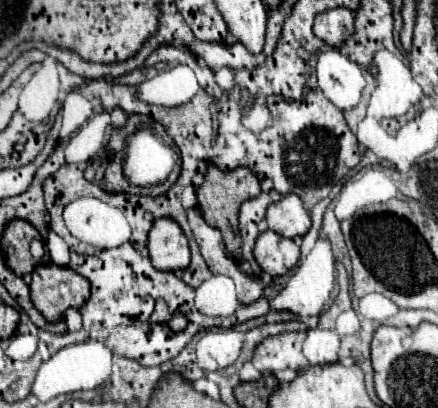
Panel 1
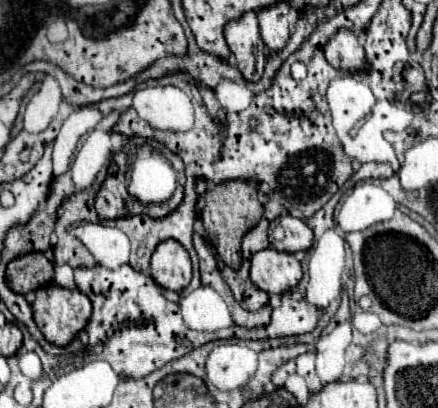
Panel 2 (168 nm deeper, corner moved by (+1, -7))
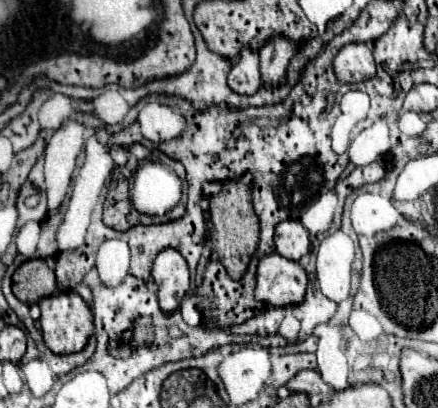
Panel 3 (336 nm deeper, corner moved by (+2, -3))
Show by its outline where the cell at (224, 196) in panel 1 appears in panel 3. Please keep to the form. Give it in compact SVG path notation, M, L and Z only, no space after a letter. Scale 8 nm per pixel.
M225 181L221 193L211 197L209 215L211 215L211 223L213 223L213 229L211 229L213 251L217 253L219 261L223 263L223 267L227 269L231 279L239 281L245 275L247 265L259 245L259 219L253 213L251 187L241 181Z

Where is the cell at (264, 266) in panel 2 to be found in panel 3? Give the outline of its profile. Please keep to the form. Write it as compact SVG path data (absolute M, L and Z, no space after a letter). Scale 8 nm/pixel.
M269 253L261 257L257 267L257 289L255 299L273 307L297 305L305 299L307 273L291 259L279 253Z

